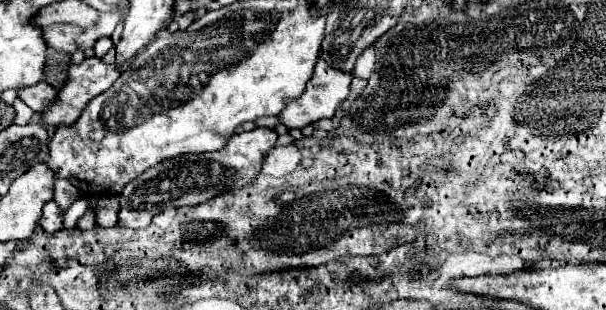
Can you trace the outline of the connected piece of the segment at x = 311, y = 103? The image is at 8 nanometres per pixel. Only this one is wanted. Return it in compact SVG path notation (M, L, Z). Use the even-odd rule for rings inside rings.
M318 60L312 78L306 84L304 94L300 98L296 98L296 100L288 100L284 110L278 114L280 122L286 128L304 128L304 126L320 120L320 118L332 118L336 108L346 100L346 96L350 92L350 82L352 82L352 74L334 70L324 60Z

